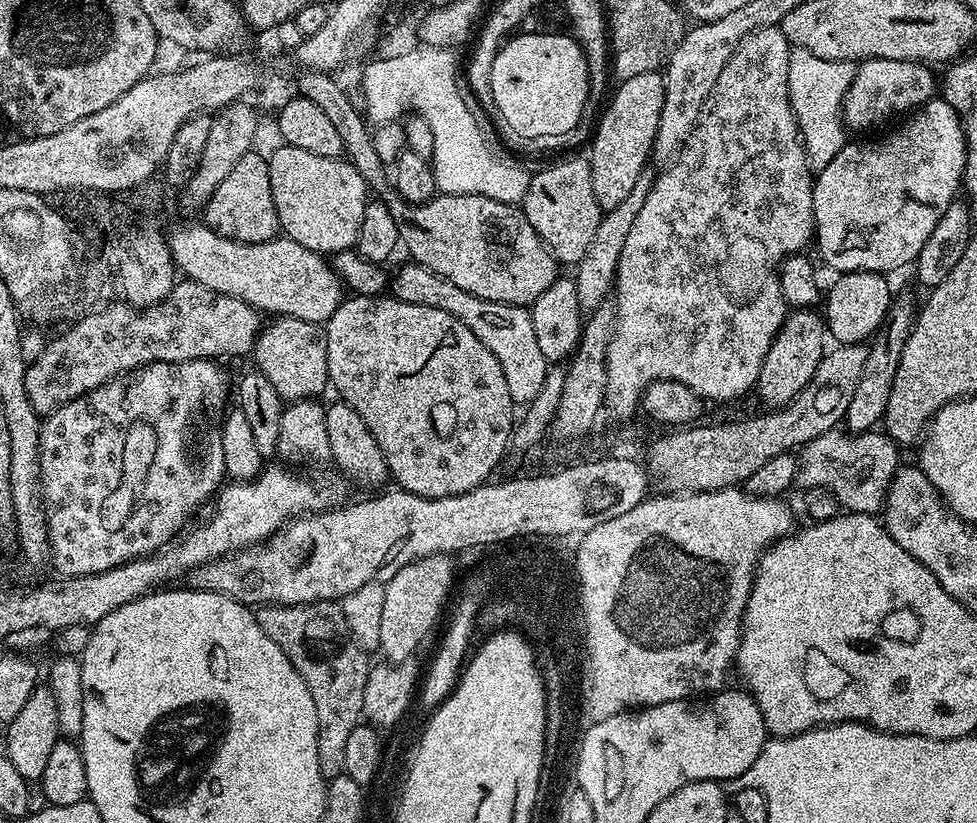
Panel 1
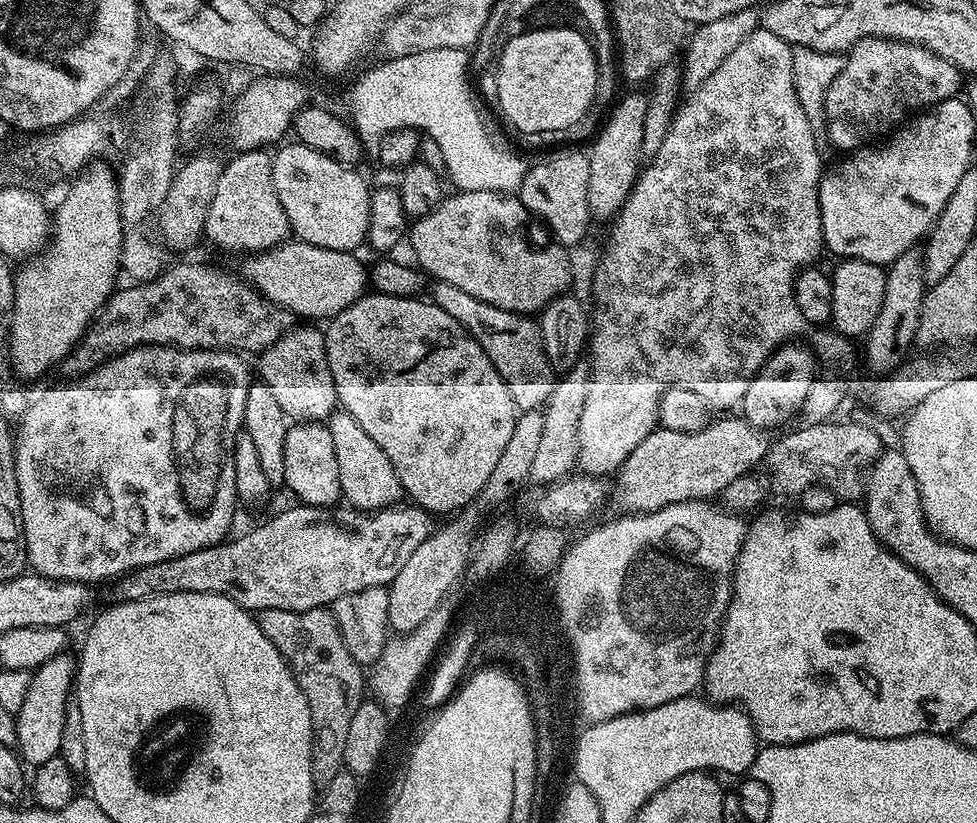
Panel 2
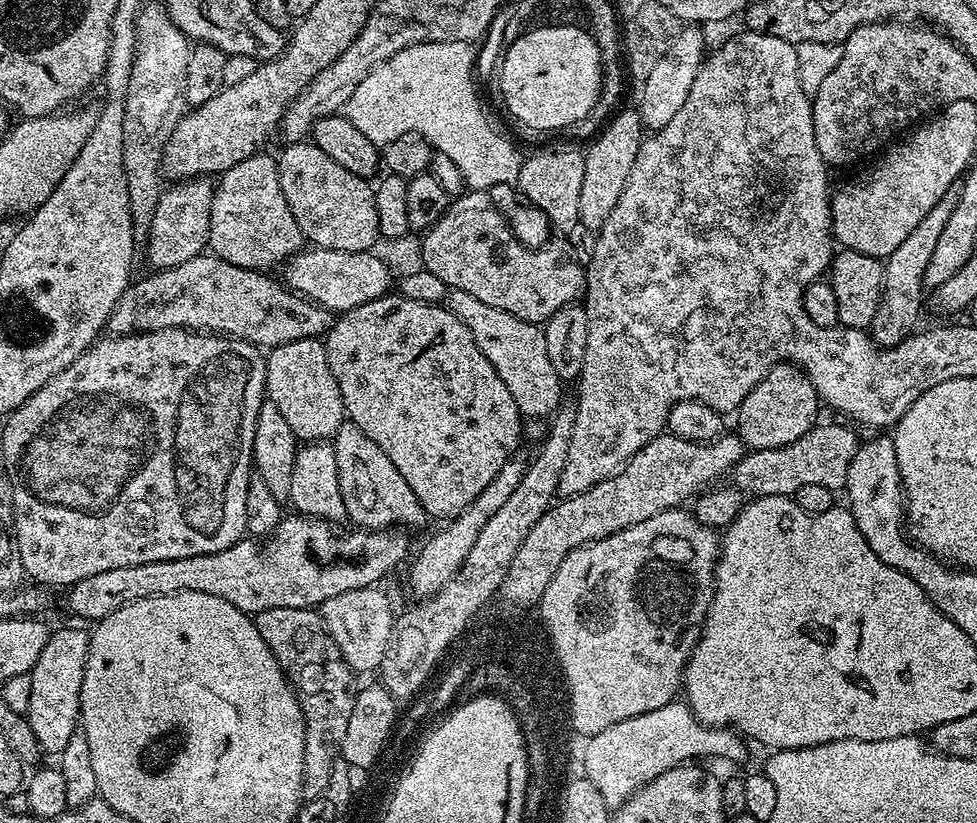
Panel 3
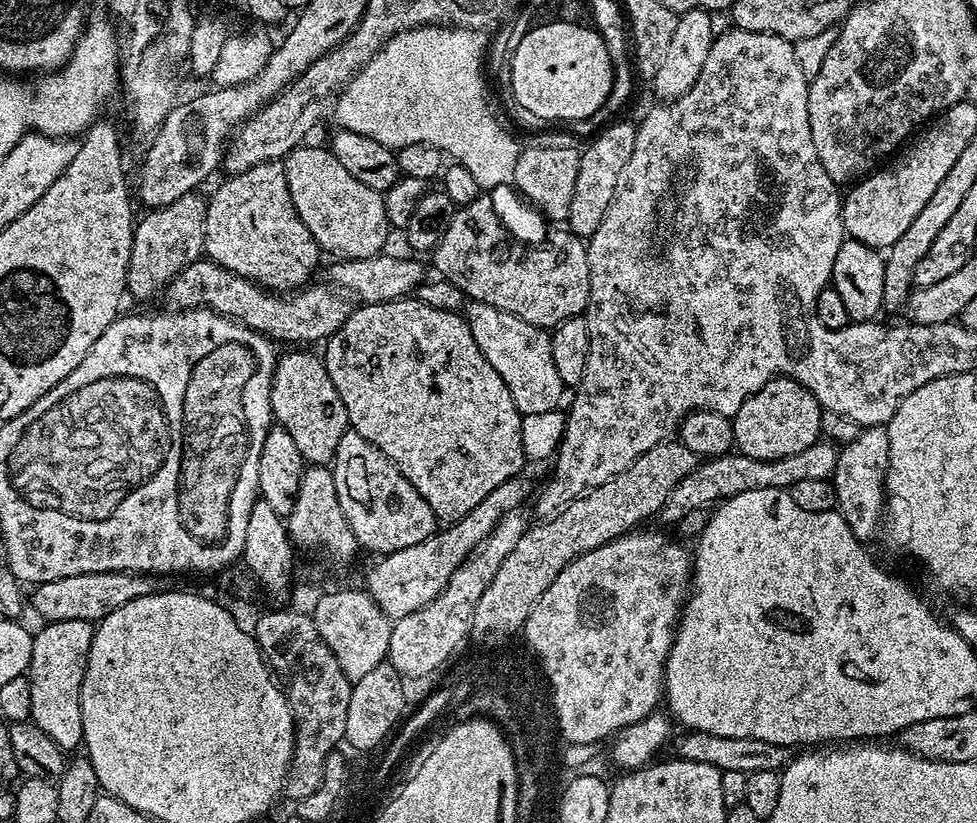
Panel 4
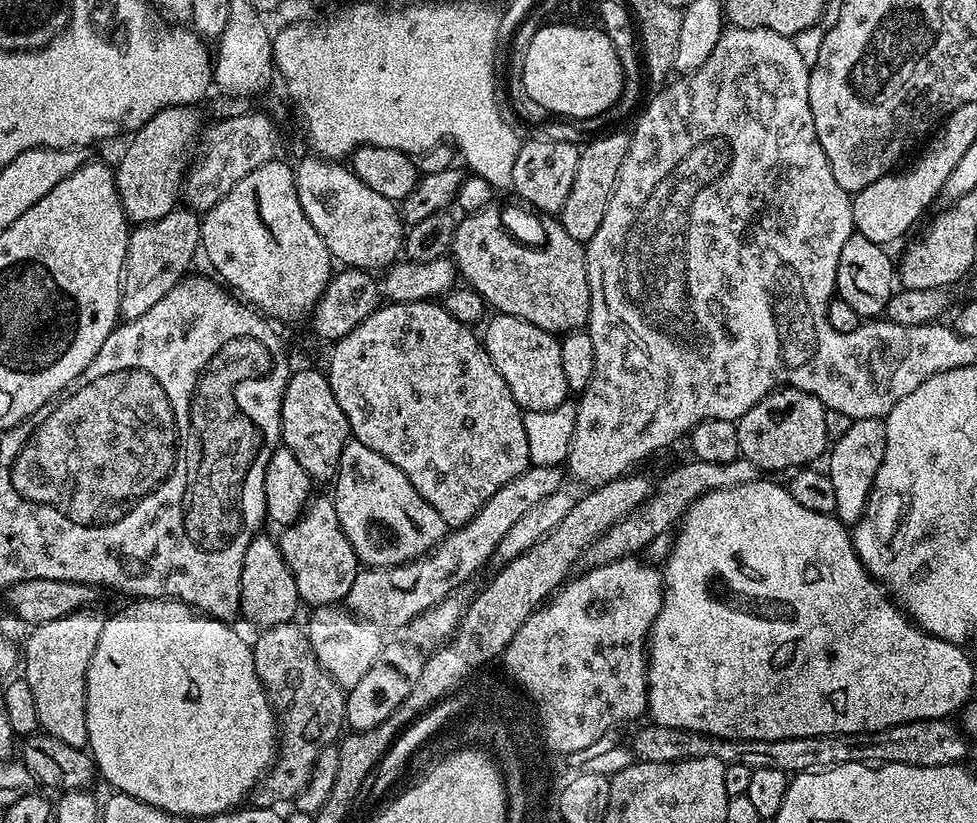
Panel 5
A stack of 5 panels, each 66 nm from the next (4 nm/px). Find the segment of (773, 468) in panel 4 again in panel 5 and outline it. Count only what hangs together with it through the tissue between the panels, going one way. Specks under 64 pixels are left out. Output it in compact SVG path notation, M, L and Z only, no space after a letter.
M688 458L685 464L680 464L677 468L672 468L658 483L653 487L651 496L647 500L635 508L630 514L626 514L614 526L610 526L610 530L606 530L602 535L596 539L592 544L589 544L588 549L584 552L582 560L588 568L596 568L600 564L609 564L614 560L620 560L624 556L640 554L647 544L652 544L668 527L671 529L673 525L679 521L680 517L684 515L684 511L694 503L698 497L707 492L714 490L726 490L730 486L742 486L742 482L750 482L757 479L758 470L749 460L743 458L735 460L734 462L702 462L695 458Z

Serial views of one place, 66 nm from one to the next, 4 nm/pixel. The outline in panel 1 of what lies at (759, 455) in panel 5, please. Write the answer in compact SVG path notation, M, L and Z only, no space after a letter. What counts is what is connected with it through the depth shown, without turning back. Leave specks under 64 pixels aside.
M792 310L784 317L780 333L772 339L770 350L762 362L758 377L760 400L768 410L775 410L789 404L798 393L814 378L818 362L823 358L826 345L826 324L816 310Z

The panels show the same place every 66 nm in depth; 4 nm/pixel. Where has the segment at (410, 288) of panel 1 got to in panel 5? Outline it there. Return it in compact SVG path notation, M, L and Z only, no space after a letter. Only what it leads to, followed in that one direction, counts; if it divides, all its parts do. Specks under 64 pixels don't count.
M503 314L493 317L492 321L489 319L483 325L482 343L494 366L498 366L498 374L506 378L506 386L510 386L510 394L521 409L524 412L545 412L566 403L570 393L566 386L566 374L562 371L559 339L523 318Z

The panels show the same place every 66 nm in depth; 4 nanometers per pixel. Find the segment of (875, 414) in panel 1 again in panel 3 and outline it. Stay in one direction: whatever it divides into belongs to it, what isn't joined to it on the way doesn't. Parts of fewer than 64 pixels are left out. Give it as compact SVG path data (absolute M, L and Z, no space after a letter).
M954 186L946 190L946 194L910 230L910 235L898 245L898 250L894 250L883 261L884 277L882 278L882 290L880 291L880 301L878 310L874 310L874 318L870 325L870 335L879 347L896 348L907 338L917 331L920 320L920 307L926 304L926 289L924 286L924 275L926 265L930 263L930 257L934 254L934 246L938 246L938 238L942 238L942 230L946 230L946 222L954 214L954 206L958 206L960 188Z

